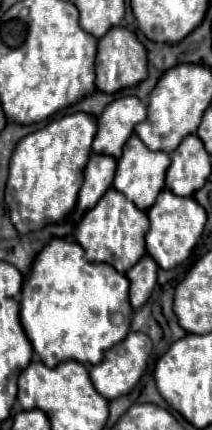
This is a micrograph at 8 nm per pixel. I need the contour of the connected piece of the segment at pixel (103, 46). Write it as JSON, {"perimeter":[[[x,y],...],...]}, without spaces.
{"perimeter":[[[112,27],[102,39],[98,39],[98,55],[96,55],[96,89],[98,91],[116,93],[120,89],[138,85],[146,77],[148,77],[146,49],[132,31],[124,27]]]}

